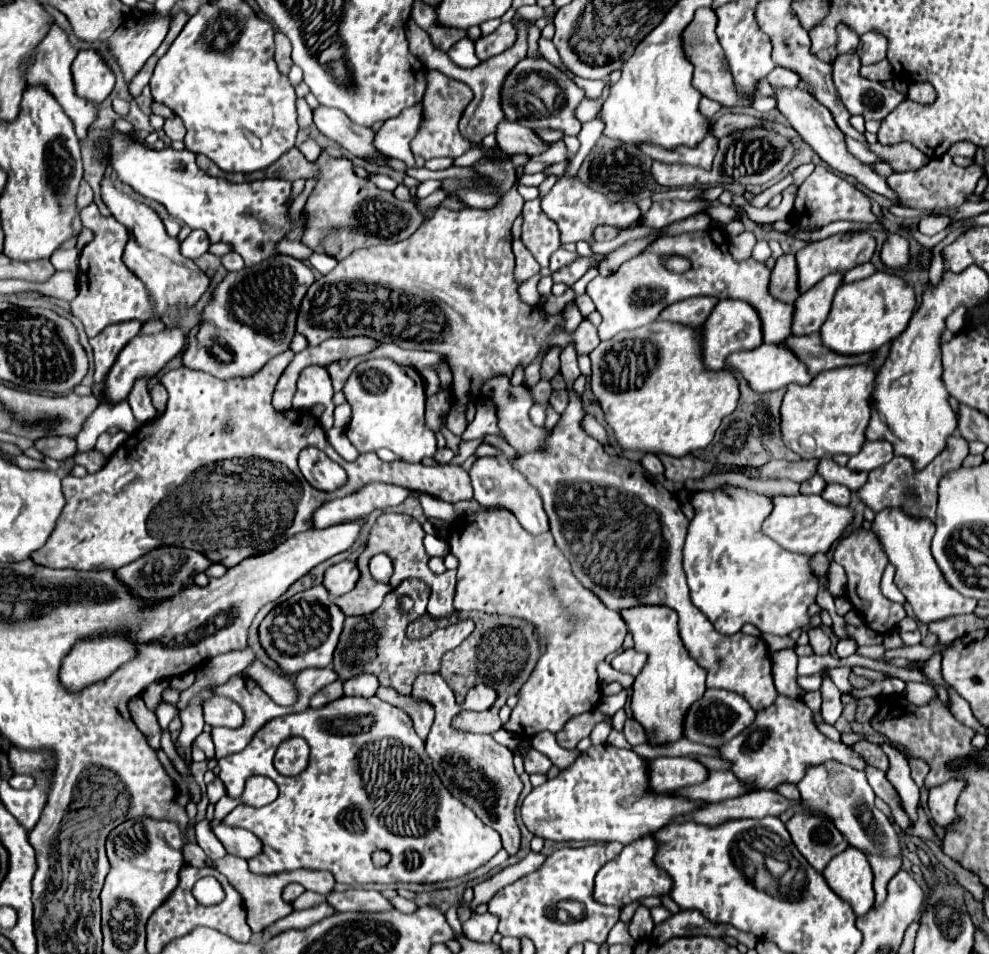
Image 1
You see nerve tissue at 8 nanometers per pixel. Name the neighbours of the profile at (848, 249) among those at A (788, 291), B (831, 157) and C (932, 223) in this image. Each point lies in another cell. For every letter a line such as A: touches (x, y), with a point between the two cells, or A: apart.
A: touches (797, 275)
B: apart
C: apart

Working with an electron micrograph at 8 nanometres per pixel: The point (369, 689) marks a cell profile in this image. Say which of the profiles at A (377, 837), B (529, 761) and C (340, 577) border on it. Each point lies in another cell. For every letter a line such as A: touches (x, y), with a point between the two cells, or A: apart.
A: touches (359, 696)
B: apart
C: apart

